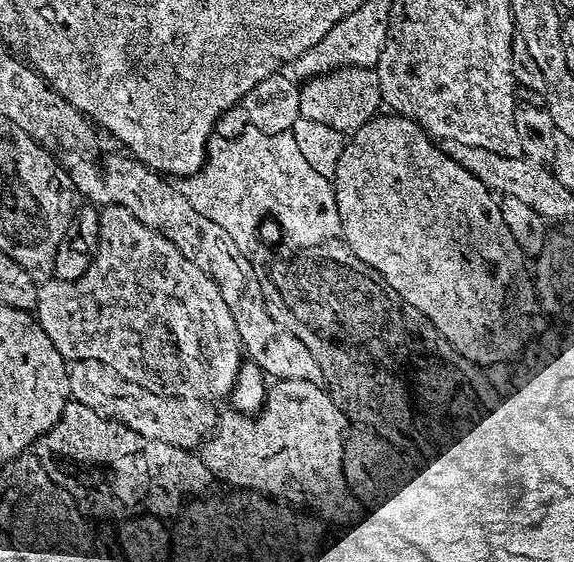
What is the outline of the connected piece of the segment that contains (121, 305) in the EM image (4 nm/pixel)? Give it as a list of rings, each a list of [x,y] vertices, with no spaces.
[[[107,205],[100,210],[101,225],[99,224],[99,240],[96,242],[97,254],[92,254],[87,271],[79,279],[74,281],[58,281],[50,279],[40,286],[37,290],[37,308],[35,316],[37,322],[43,327],[43,331],[47,331],[47,339],[51,339],[51,343],[55,343],[55,351],[59,351],[59,355],[65,357],[66,362],[72,363],[74,361],[98,361],[107,367],[111,367],[119,375],[123,375],[123,379],[127,379],[131,383],[139,383],[139,387],[147,387],[147,391],[155,391],[155,395],[163,395],[164,397],[178,397],[179,399],[203,399],[204,401],[211,401],[214,403],[221,403],[221,400],[228,398],[233,392],[233,384],[237,378],[237,373],[241,370],[241,362],[243,360],[243,350],[241,348],[241,336],[235,327],[235,319],[231,319],[231,311],[227,311],[227,303],[223,303],[223,295],[221,289],[216,285],[211,278],[209,278],[199,267],[195,267],[195,263],[191,263],[191,259],[187,259],[183,255],[183,251],[179,251],[179,247],[175,247],[175,243],[171,243],[166,239],[162,233],[157,233],[151,227],[147,227],[143,223],[139,223],[139,219],[135,219],[135,215],[131,215],[131,211],[127,211],[127,207],[122,205]]]

